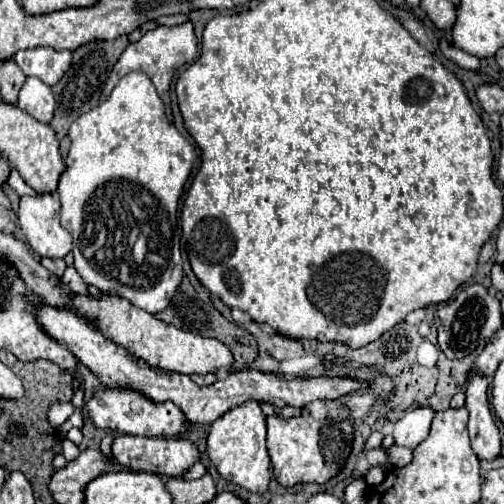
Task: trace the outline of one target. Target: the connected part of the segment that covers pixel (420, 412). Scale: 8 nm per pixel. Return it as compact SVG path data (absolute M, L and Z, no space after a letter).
M417 407L417 409L405 411L405 415L395 423L395 431L393 431L395 443L401 447L415 449L419 445L419 441L423 441L423 437L427 437L433 415L435 415L435 411L431 407Z

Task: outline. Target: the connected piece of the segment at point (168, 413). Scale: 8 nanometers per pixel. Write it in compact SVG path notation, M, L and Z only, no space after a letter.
M101 385L93 391L91 399L85 403L91 423L97 429L119 433L119 435L145 435L145 437L183 437L187 427L187 417L173 401L155 403L149 397L145 397L137 389L129 387L107 387Z

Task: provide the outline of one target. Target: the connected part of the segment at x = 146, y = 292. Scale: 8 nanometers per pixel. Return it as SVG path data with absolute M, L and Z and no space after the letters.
M141 71L123 75L109 97L69 127L67 137L71 139L71 149L57 193L61 199L61 225L73 237L77 273L103 293L119 295L153 315L163 311L183 277L177 205L195 165L193 145L169 123L153 81Z

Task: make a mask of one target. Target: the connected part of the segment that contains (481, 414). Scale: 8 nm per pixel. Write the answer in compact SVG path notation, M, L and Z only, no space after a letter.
M473 375L467 391L469 437L479 459L495 459L501 455L501 437L487 401L487 379Z

